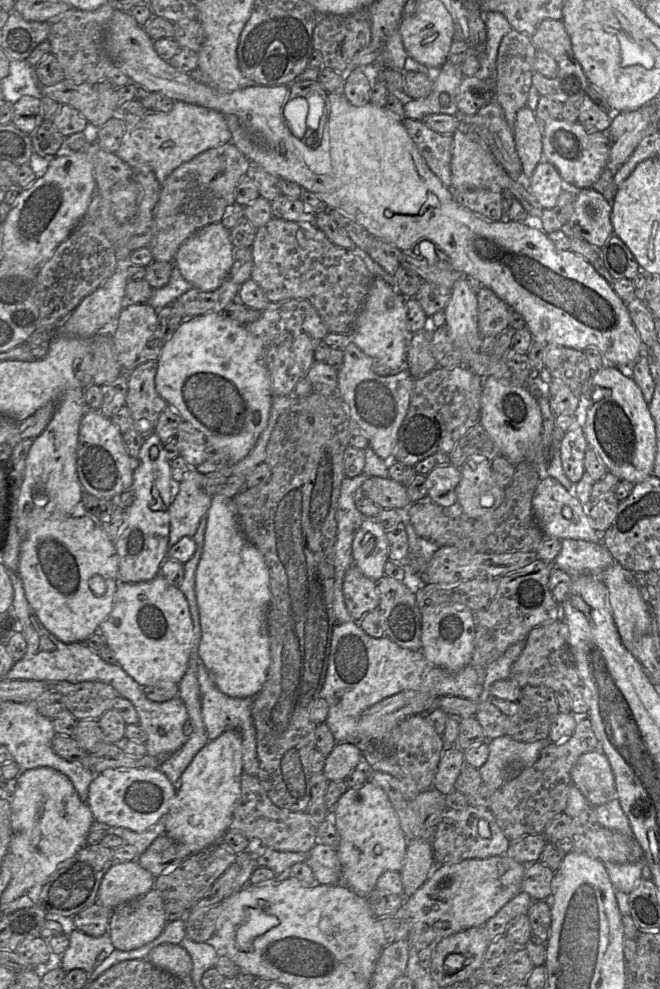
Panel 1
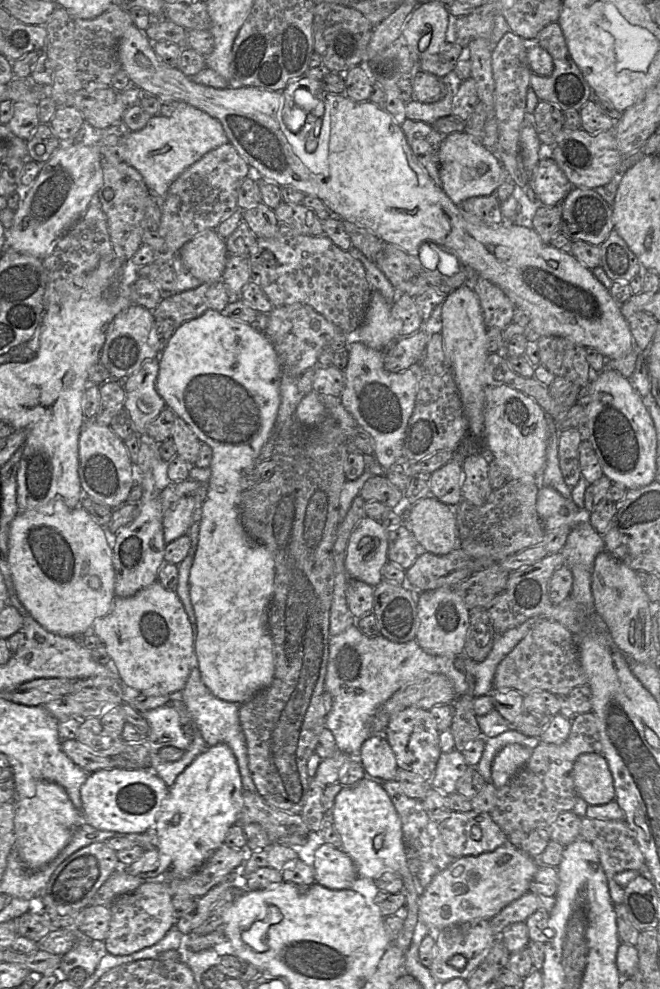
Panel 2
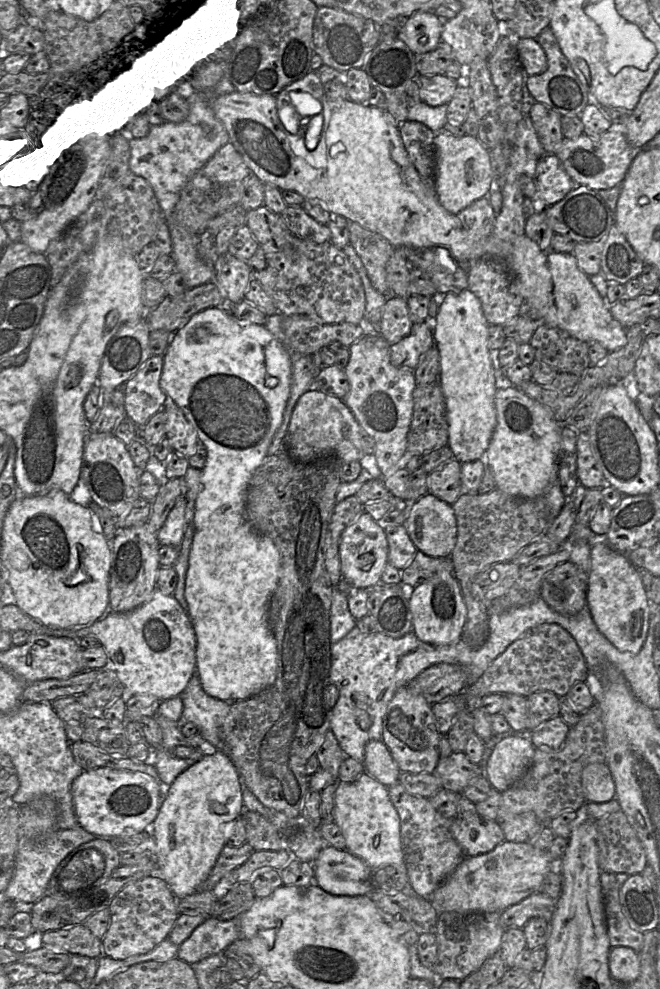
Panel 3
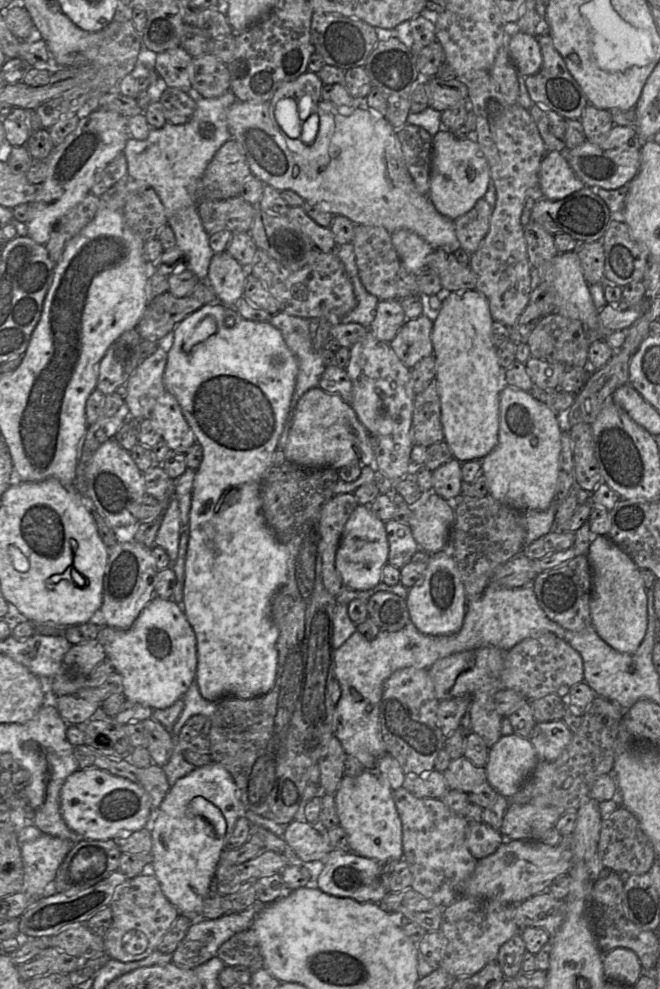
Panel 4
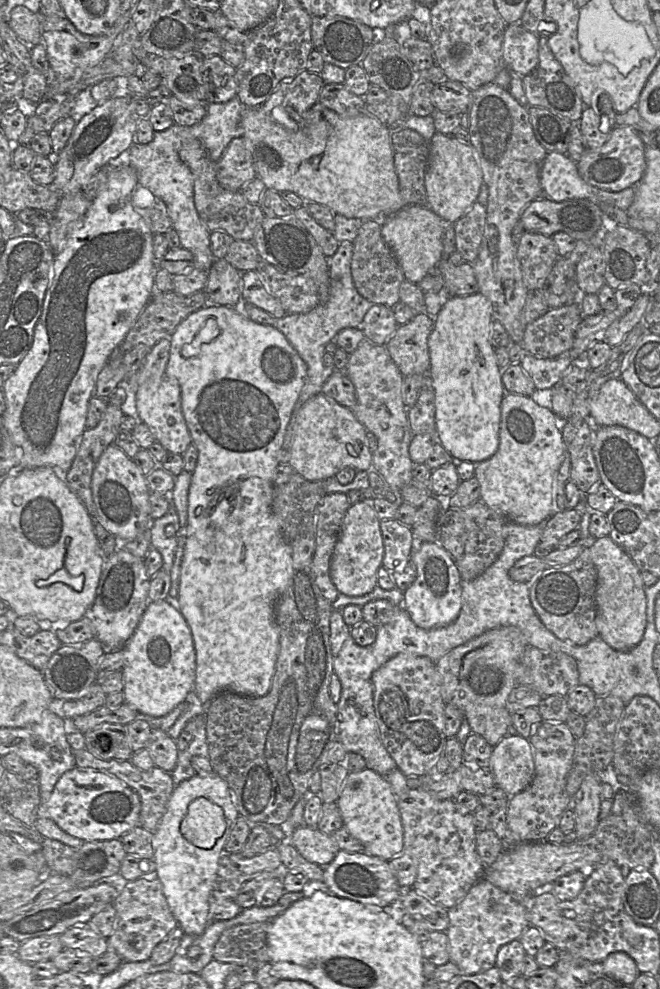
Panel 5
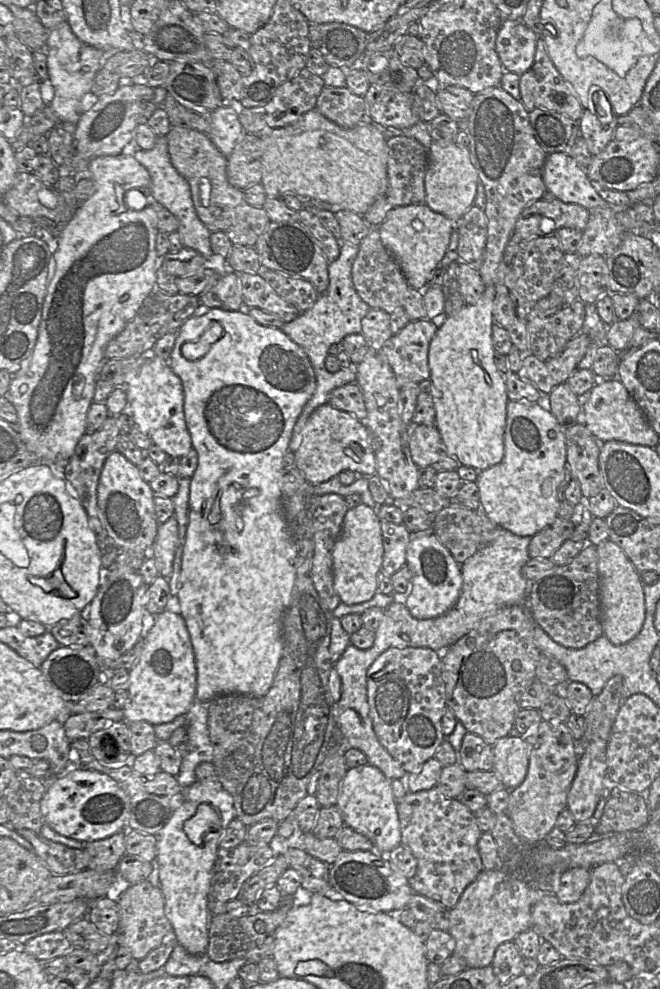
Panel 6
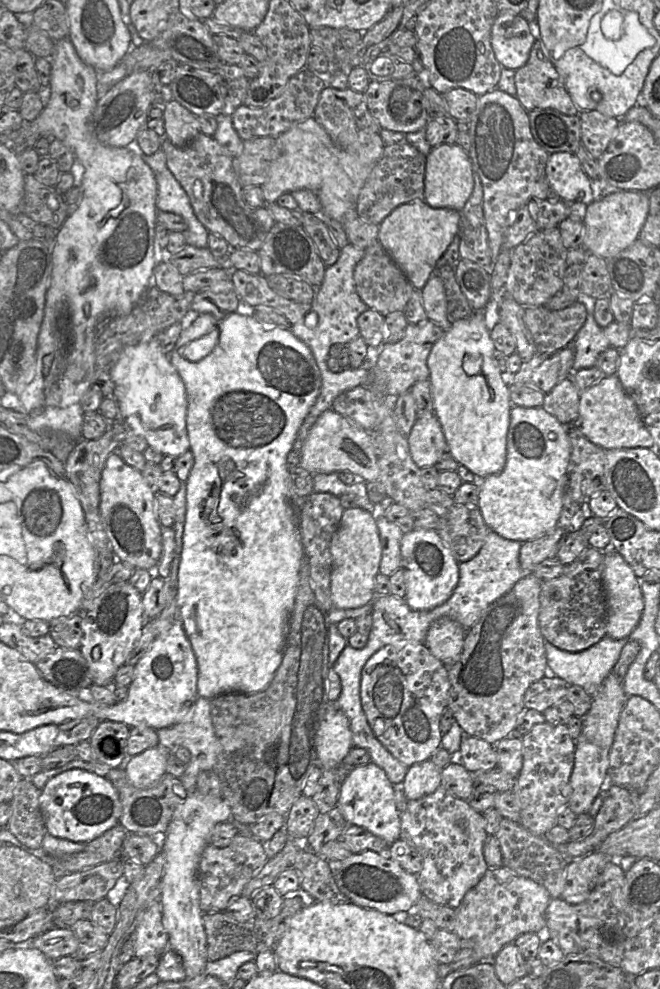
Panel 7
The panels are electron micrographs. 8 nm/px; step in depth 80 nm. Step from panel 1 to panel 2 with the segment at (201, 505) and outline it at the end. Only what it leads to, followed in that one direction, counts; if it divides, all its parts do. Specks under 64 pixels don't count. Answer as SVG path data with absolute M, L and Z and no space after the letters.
M185 496L177 500L164 513L163 534L166 544L186 535L193 523L195 499Z

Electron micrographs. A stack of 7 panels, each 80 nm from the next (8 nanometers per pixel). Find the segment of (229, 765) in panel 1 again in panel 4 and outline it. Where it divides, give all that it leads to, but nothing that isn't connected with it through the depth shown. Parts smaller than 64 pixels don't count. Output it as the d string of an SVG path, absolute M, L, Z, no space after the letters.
M211 761L207 765L195 767L193 771L178 779L174 783L174 785L170 787L159 809L157 811L151 811L151 820L149 821L149 823L152 824L152 830L150 831L152 840L152 863L149 870L154 876L156 876L156 878L160 882L161 889L164 895L170 901L170 903L178 910L180 915L184 915L190 918L192 921L196 919L205 919L201 918L204 899L206 898L210 890L211 883L215 877L221 853L225 849L225 845L233 832L235 823L240 816L243 816L243 806L239 800L238 788L230 773L222 765L213 761Z

